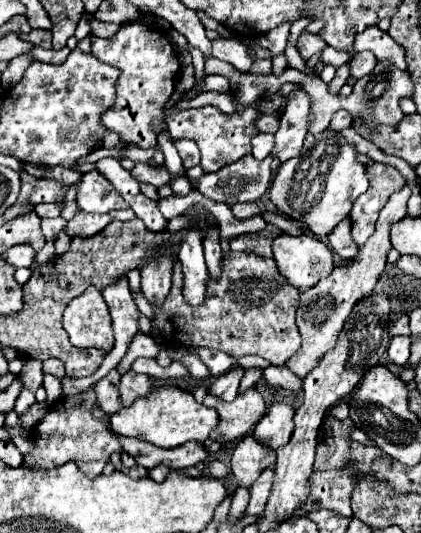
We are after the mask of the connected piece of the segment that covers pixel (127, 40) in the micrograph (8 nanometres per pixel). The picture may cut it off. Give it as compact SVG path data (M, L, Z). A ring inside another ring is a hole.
M140 21L124 23L114 37L100 39L90 35L92 55L104 63L110 63L120 69L116 83L116 103L112 109L102 113L102 123L108 129L120 133L120 139L126 143L136 143L142 149L156 145L156 133L152 131L152 119L164 113L166 103L174 91L176 75L180 71L178 53L162 31L154 31Z

